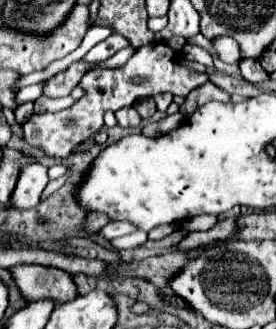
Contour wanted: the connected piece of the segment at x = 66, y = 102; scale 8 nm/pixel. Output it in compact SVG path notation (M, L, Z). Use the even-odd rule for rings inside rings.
M40 96L34 101L34 113L42 114L45 112L58 112L71 107L74 103L75 100L71 96L56 99Z

